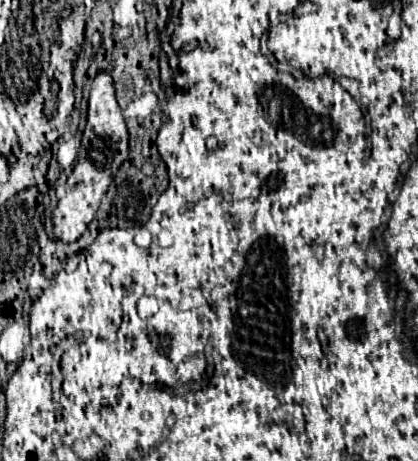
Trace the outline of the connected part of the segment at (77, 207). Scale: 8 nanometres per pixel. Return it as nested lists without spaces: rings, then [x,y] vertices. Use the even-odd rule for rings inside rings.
[[[99,73],[91,87],[89,115],[87,115],[87,127],[83,131],[79,159],[73,173],[67,179],[67,193],[63,199],[59,199],[57,209],[53,211],[53,231],[59,241],[73,243],[87,231],[87,225],[91,223],[91,219],[95,217],[95,211],[99,209],[101,197],[105,195],[121,163],[127,159],[127,153],[129,153],[127,139],[129,139],[129,133],[127,133],[123,113],[115,99],[113,79],[109,73]]]

